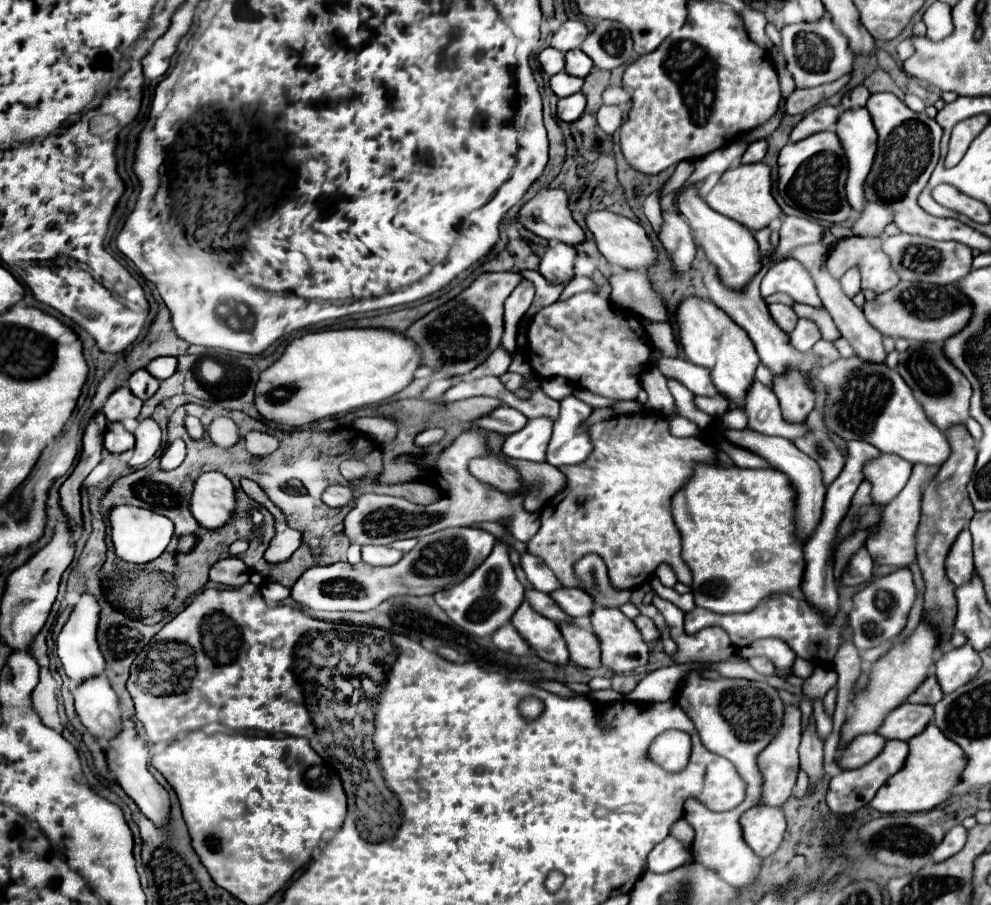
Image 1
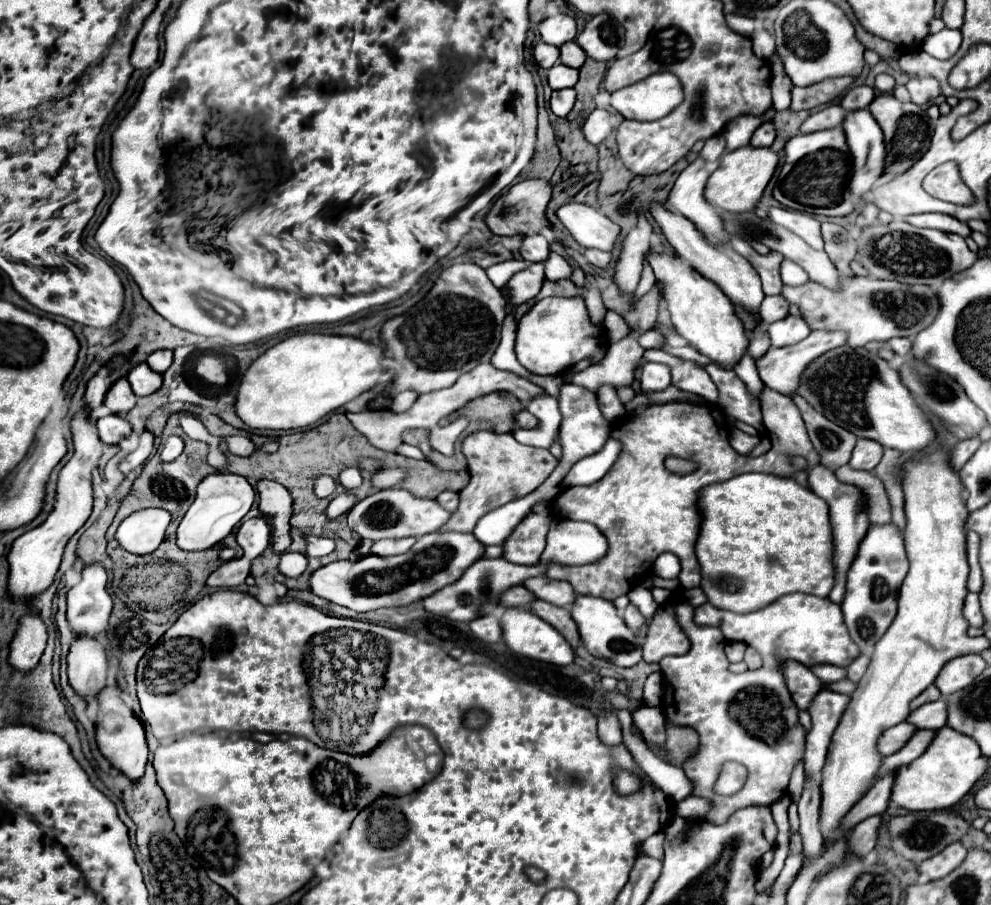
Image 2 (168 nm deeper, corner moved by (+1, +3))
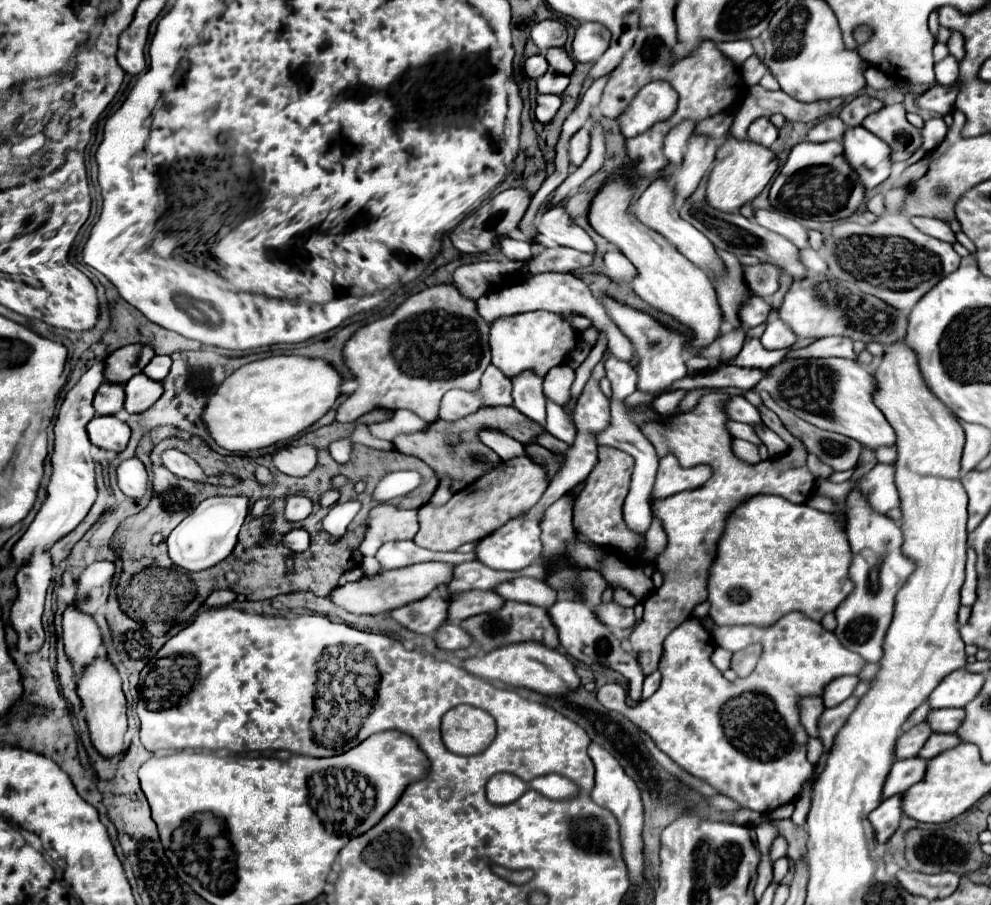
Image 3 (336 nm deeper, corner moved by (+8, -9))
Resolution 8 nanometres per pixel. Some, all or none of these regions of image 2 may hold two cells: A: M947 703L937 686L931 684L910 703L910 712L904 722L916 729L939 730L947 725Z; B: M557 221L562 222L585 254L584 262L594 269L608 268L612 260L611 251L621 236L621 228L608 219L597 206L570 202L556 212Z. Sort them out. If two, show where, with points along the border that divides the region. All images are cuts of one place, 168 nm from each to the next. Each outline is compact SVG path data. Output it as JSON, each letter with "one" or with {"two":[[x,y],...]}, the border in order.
{"A":{"two":[[942,698],[922,703],[917,708],[910,709]]},"B":{"two":[[583,249],[596,248],[610,253]]}}

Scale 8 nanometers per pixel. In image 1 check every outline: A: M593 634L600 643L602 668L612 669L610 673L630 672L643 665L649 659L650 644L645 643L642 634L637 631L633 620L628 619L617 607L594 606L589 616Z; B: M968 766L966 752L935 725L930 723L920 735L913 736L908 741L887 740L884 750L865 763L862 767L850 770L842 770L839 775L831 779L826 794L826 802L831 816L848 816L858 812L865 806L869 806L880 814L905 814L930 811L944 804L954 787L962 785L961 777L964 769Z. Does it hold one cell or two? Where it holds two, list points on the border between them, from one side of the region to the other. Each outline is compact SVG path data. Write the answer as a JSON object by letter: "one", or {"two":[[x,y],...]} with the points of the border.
{"A":"one","B":{"two":[[908,741],[908,752],[903,766],[875,792],[869,805]]}}

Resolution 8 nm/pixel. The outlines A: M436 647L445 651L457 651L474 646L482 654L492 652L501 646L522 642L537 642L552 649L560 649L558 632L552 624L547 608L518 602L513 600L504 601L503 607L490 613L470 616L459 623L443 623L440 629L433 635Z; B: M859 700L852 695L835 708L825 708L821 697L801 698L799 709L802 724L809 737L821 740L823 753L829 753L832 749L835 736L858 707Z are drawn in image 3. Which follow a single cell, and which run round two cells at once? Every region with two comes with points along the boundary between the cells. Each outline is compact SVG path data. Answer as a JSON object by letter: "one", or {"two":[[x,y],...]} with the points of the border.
{"A":{"two":[[459,623],[471,638],[472,645]]},"B":{"two":[[825,708],[818,719],[819,738]]}}

